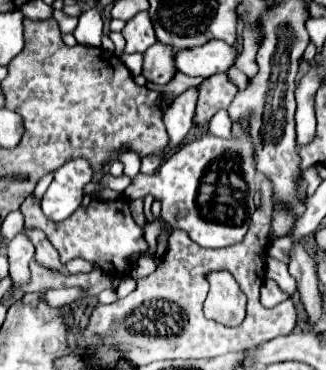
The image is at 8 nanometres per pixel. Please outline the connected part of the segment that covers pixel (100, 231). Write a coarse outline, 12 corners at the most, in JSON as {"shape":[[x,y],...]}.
{"shape":[[125,200],[45,220],[21,204],[25,228],[45,232],[61,262],[85,258],[107,276],[127,274],[149,244]]}

